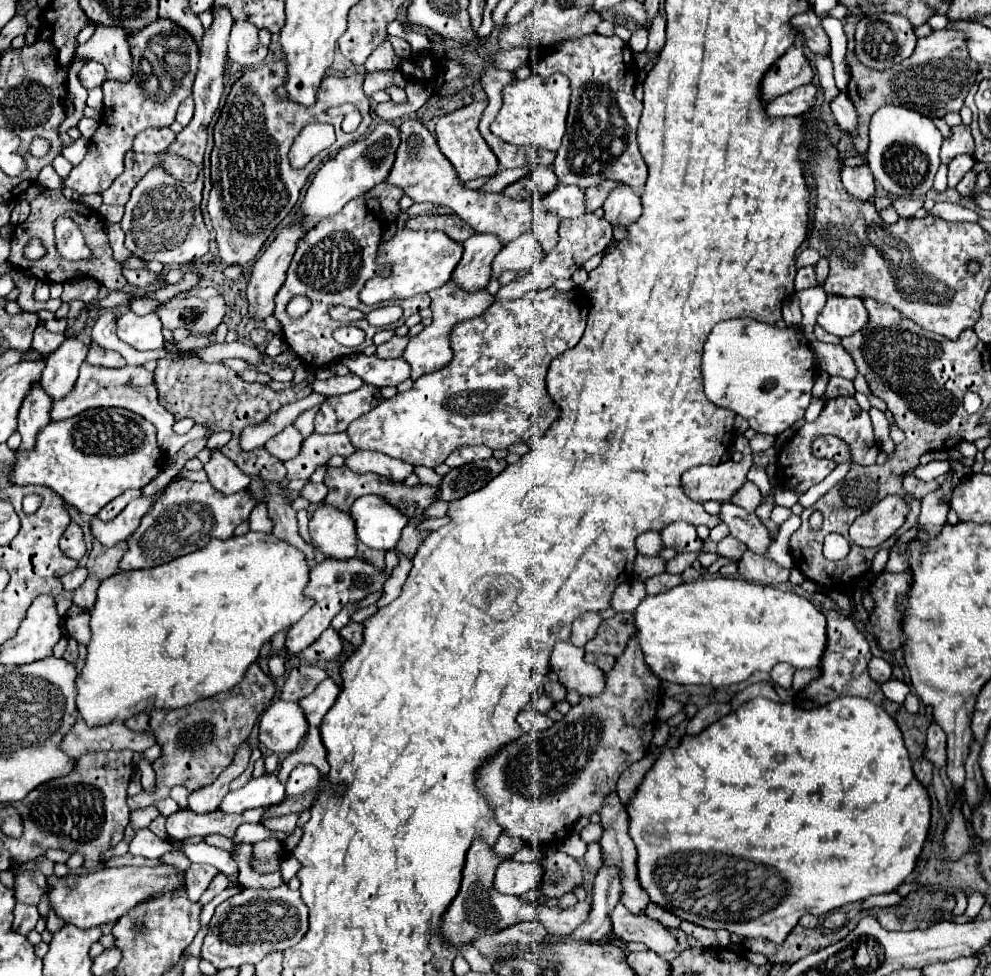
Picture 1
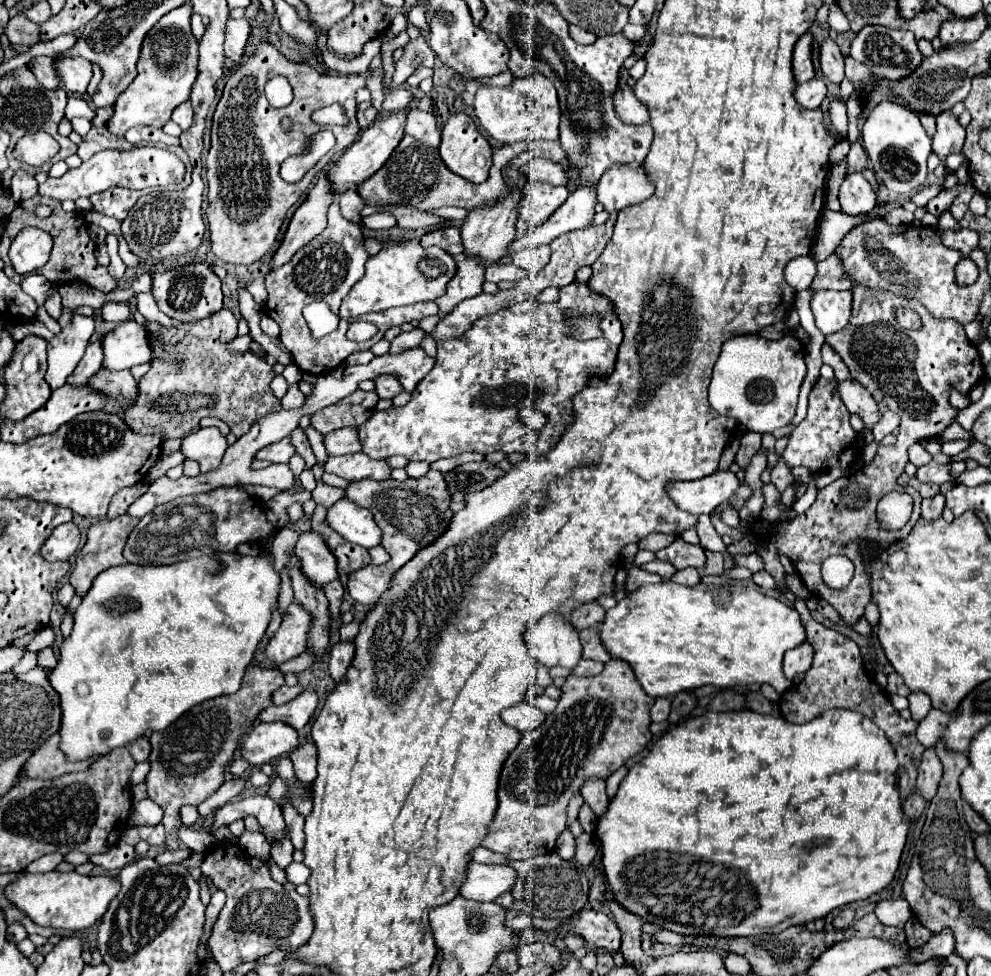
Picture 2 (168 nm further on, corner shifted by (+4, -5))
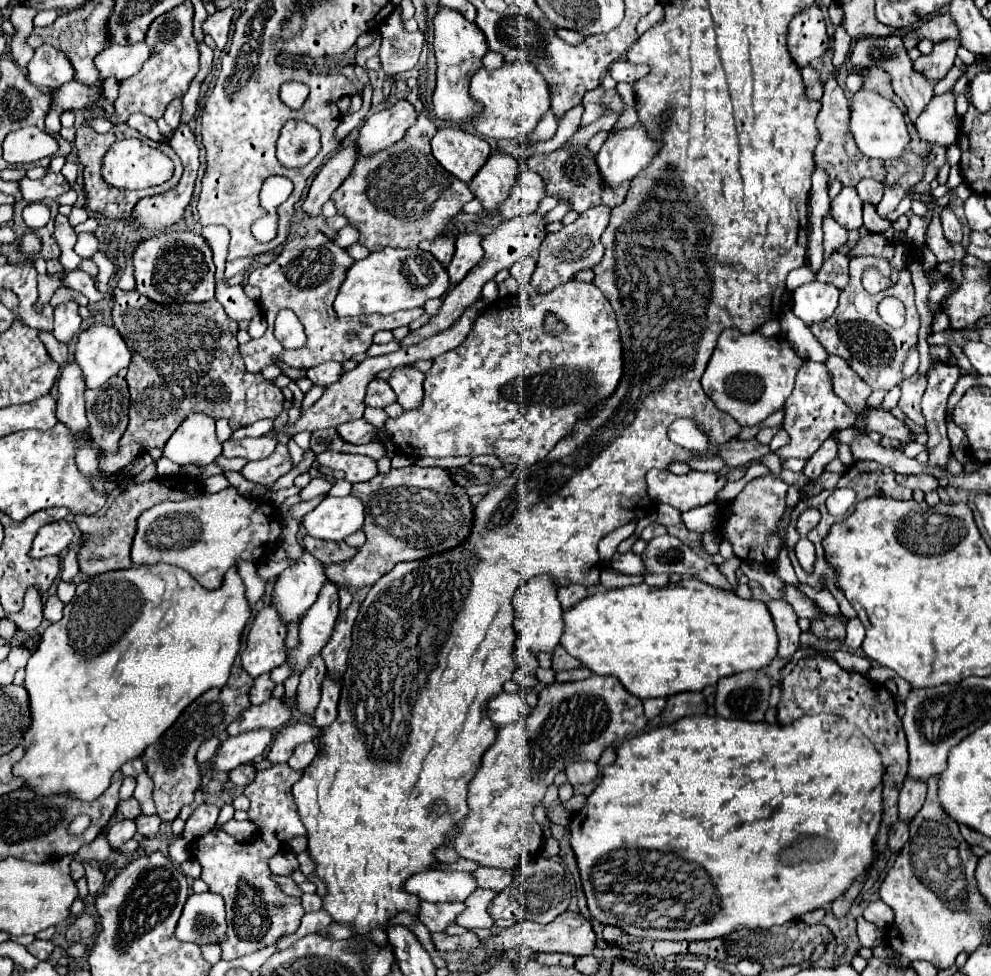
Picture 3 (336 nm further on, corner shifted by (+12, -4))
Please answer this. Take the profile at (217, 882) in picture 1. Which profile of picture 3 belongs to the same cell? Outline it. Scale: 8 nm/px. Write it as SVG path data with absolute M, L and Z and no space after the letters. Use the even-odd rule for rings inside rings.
M214 892L192 894L184 904L180 922L176 924L176 938L182 942L220 944L226 934L224 898Z

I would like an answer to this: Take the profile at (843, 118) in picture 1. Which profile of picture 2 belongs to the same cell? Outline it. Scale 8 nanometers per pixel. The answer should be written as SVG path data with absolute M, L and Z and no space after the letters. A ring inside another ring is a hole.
M852 143L850 145L850 153L848 153L848 173L854 173L854 171L862 171L864 167L868 167L868 161L866 161L866 153L862 149L860 143Z

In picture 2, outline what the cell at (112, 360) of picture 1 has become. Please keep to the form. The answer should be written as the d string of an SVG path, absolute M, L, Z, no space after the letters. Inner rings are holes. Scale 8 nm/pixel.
M100 367L100 373L96 373L90 379L90 387L106 393L110 397L110 401L108 401L108 407L104 411L120 415L120 417L124 415L126 407L136 397L136 381L128 369L104 371L104 367Z

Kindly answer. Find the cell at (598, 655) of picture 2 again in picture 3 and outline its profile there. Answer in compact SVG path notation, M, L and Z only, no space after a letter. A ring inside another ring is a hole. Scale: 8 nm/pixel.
M558 646L556 650L554 650L554 656L552 656L552 670L554 672L562 672L562 670L576 670L576 668L580 668L582 664L576 660L576 658L572 658L566 650L562 650L562 646Z

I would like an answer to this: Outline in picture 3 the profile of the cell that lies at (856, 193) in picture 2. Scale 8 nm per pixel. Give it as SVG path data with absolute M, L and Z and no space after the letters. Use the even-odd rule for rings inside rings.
M842 188L832 200L832 218L846 230L858 230L862 226L862 200L856 188Z

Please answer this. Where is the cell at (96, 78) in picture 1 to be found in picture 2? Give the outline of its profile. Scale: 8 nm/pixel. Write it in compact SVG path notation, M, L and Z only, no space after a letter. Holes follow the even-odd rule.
M60 55L54 59L54 67L68 93L74 93L74 95L86 93L86 85L92 79L92 65L86 59L80 59L80 57L72 59L72 57Z

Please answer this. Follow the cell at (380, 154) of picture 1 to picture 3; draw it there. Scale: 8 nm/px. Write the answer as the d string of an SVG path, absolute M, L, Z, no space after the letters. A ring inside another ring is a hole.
M396 100L392 106L366 118L356 142L360 156L368 156L396 144L400 138L404 138L406 130L416 122L416 118L416 110L408 100Z

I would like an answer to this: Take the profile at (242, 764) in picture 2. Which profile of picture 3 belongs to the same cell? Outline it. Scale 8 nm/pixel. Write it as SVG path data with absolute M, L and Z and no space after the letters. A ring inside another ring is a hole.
M216 736L208 738L206 742L202 742L202 744L200 744L200 750L196 752L196 760L198 760L198 764L206 764L206 762L216 754L218 744L220 744L220 740L218 740Z

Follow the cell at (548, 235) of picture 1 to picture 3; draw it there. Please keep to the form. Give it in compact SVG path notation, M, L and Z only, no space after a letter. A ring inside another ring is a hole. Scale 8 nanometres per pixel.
M532 256L528 258L520 258L514 262L514 266L510 268L510 274L512 278L520 284L520 286L526 286L530 282L530 276L534 272L534 266L536 266L536 260Z

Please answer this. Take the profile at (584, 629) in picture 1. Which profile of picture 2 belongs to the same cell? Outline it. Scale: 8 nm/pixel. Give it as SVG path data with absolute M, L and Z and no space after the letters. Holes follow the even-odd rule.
M584 603L582 607L578 607L572 615L570 615L570 623L572 627L576 627L578 631L582 629L588 629L588 627L594 627L598 625L602 619L604 619L606 611L598 605L598 603Z

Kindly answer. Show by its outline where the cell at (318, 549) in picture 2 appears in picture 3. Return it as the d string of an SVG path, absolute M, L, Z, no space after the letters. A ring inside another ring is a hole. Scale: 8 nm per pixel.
M304 552L296 564L288 566L276 580L272 590L272 606L280 614L284 626L300 622L306 610L316 602L326 576L322 562Z

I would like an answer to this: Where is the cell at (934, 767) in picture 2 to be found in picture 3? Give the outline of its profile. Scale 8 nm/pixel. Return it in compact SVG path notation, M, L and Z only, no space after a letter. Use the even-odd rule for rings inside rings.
M906 780L900 790L900 800L898 800L900 820L910 822L920 812L924 798L926 798L926 782Z

